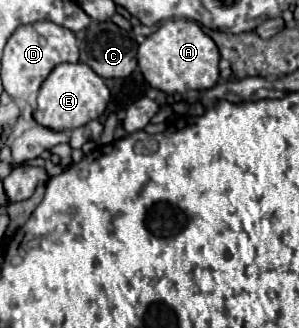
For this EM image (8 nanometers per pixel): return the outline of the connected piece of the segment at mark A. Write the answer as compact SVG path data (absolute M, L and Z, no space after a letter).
M165 21L151 33L137 51L137 61L145 81L169 95L183 95L187 89L211 89L219 79L219 49L195 21Z

